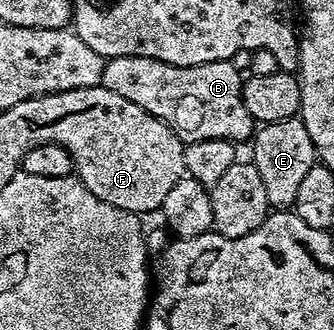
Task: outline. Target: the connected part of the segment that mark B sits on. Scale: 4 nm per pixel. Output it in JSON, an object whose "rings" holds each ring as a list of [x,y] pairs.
{"rings":[[[125,55],[115,60],[110,71],[110,83],[115,94],[121,95],[123,99],[134,105],[145,107],[147,111],[153,111],[159,119],[163,119],[166,126],[172,129],[176,142],[181,148],[214,143],[223,147],[229,156],[244,157],[255,148],[262,124],[246,94],[250,76],[244,70],[243,62],[236,60],[235,63],[234,60],[235,58],[229,57],[205,63],[171,63],[153,55],[146,57]]]}

